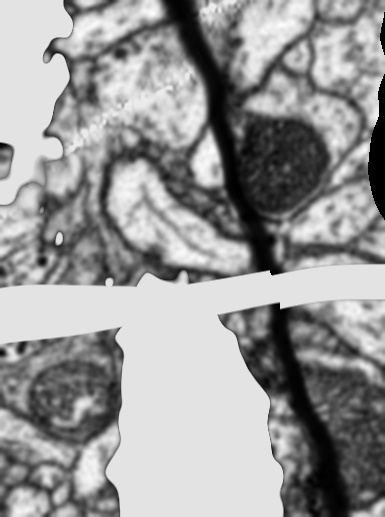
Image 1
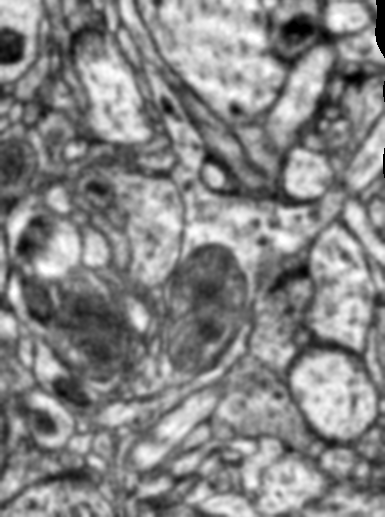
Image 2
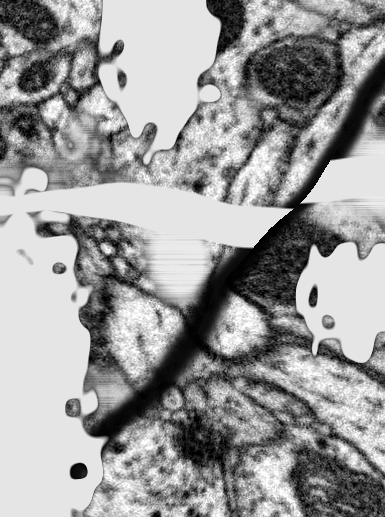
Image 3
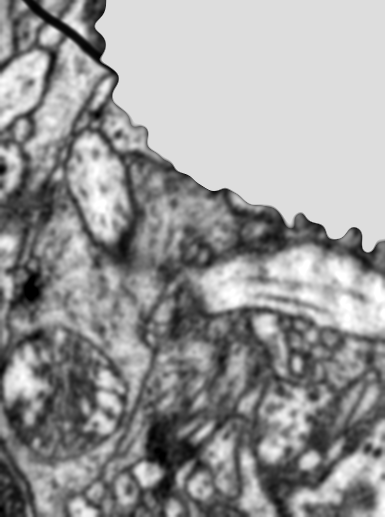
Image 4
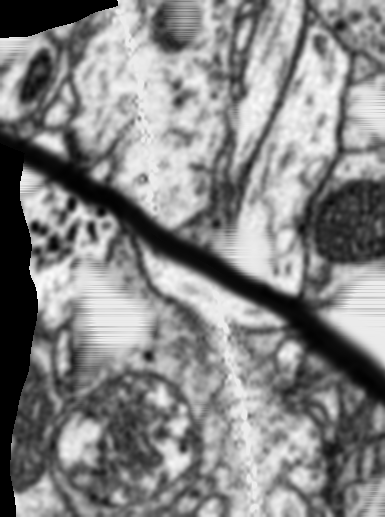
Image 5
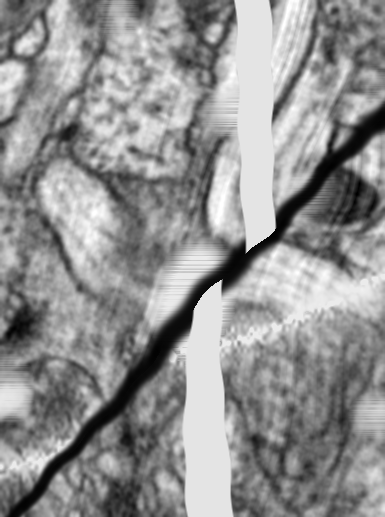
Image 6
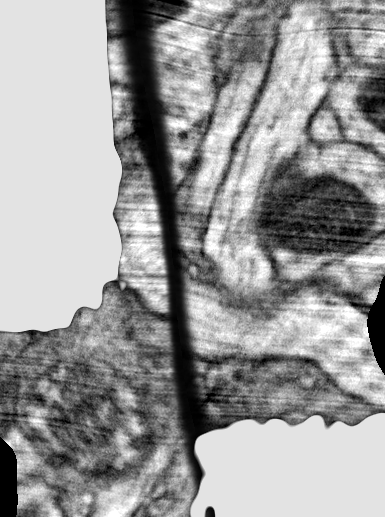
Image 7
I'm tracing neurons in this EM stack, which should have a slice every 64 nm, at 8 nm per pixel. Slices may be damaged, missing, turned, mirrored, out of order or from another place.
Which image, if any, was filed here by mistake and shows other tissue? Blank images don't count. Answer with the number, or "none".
2

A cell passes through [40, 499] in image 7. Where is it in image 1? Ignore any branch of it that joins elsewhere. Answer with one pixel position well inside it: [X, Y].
[25, 505]

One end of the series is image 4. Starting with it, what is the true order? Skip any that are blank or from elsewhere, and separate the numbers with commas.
4, 6, 5, 7, 3, 1

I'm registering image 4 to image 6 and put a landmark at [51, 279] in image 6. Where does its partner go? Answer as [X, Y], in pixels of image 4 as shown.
[71, 249]

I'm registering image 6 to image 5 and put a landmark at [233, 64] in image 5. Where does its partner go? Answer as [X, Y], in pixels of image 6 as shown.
[204, 56]

